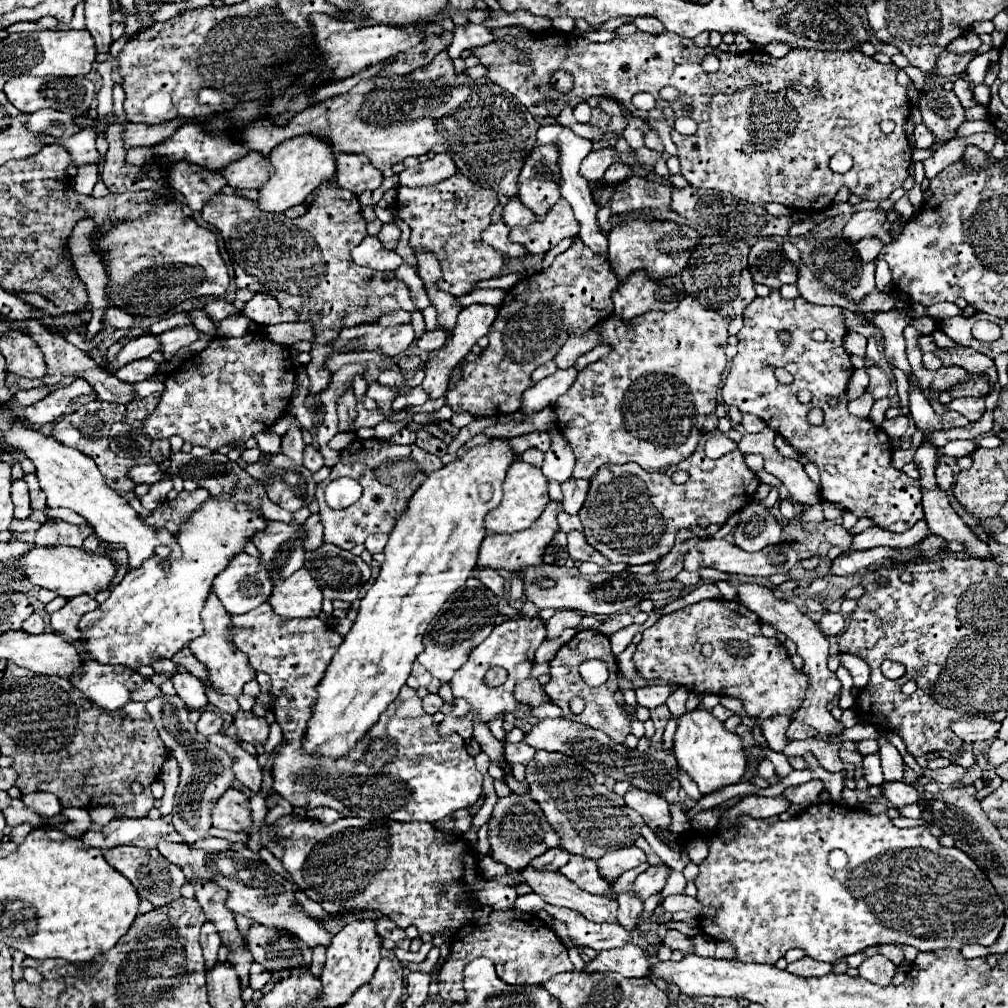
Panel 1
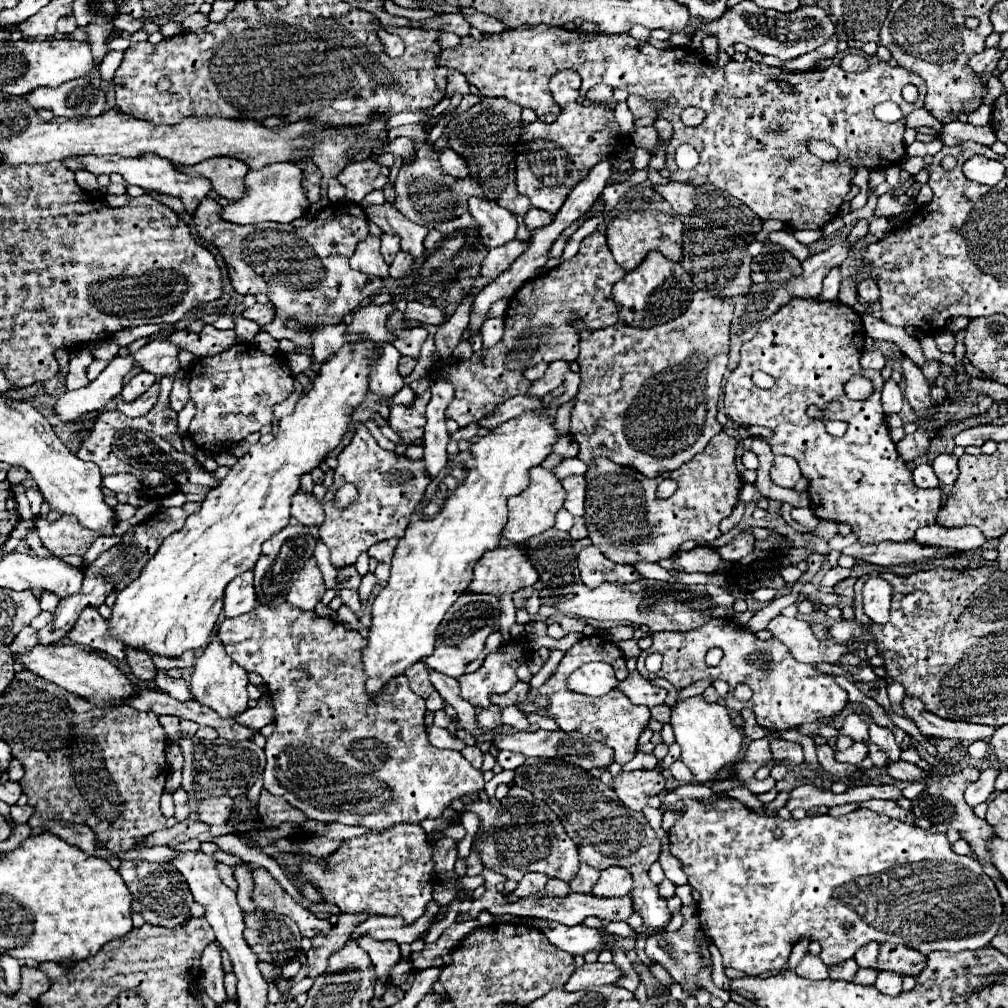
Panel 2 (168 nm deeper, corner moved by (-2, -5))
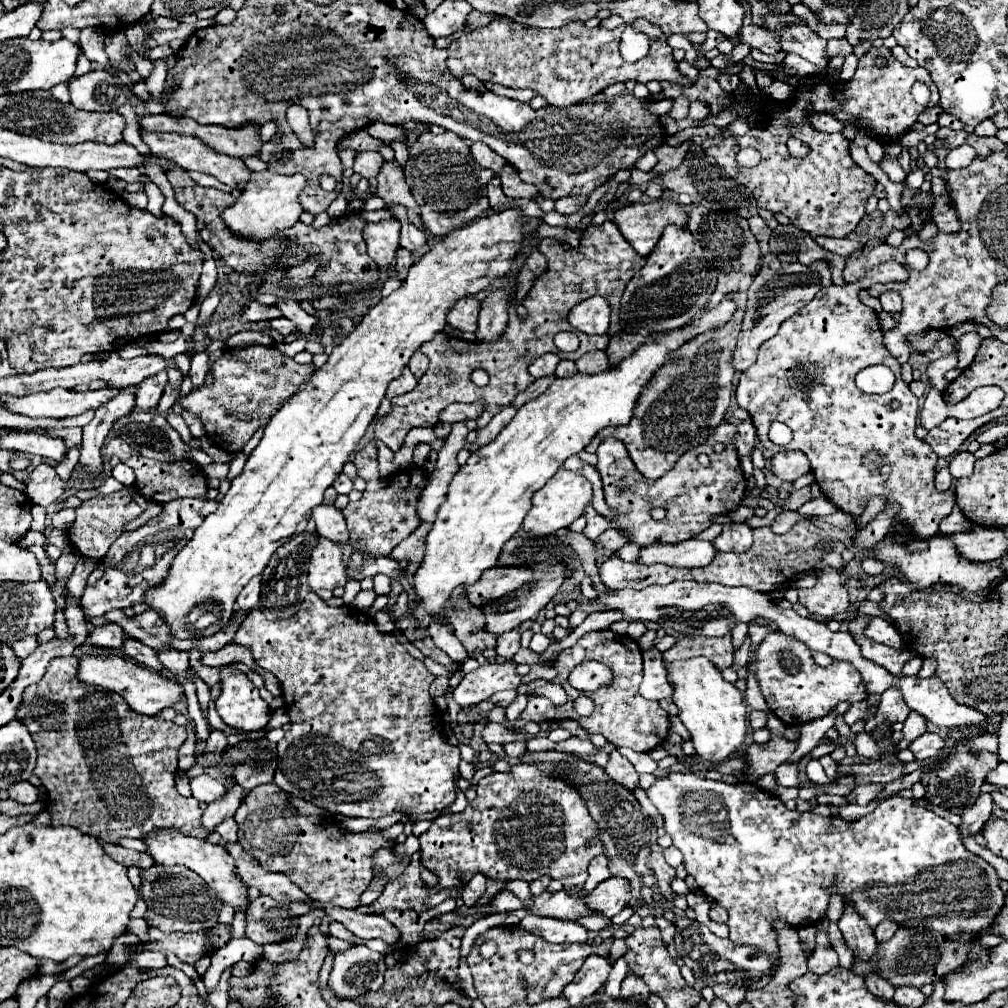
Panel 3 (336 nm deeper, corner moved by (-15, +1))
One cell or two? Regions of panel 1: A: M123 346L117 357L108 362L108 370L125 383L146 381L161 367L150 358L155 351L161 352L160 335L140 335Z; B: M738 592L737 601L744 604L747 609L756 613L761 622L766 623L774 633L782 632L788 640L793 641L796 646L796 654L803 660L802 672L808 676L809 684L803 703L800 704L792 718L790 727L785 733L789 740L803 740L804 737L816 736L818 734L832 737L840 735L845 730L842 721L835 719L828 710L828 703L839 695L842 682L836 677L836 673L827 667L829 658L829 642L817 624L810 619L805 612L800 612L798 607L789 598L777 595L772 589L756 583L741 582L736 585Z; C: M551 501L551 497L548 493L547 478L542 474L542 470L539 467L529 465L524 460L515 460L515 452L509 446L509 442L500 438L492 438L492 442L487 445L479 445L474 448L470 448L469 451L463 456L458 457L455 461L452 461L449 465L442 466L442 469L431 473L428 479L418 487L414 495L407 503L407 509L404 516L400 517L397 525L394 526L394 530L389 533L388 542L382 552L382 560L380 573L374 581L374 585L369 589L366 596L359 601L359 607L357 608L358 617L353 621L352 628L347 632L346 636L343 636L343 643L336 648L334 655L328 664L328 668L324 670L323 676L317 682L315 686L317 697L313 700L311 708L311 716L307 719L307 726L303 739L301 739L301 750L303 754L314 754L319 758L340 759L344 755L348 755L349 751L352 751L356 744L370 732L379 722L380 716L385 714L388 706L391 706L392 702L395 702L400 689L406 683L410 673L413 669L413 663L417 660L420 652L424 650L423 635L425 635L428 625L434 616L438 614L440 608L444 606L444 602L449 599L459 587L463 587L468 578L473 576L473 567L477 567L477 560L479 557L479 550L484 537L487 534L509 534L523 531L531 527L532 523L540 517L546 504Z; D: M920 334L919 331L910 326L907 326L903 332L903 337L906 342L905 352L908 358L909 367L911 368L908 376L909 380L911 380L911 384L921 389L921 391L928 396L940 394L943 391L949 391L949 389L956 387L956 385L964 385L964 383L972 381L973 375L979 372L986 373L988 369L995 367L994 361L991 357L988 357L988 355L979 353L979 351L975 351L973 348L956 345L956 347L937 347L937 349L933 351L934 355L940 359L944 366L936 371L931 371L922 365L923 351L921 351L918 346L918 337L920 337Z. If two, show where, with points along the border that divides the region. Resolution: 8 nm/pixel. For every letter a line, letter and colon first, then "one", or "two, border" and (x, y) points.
A: two, border (149, 357), (143, 356), (126, 362), (115, 372)
B: one
C: two, border (515, 460), (505, 470), (499, 502), (484, 516), (483, 527), (487, 533)
D: two, border (943, 367), (952, 365), (962, 366), (972, 375)

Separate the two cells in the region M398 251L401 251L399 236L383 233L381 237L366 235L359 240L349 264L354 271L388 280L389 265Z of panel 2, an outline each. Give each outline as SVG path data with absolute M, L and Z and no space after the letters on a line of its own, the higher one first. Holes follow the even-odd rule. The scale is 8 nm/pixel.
M383 233L381 235L381 254L386 264L392 264L398 251L401 251L399 236Z
M366 235L366 238L359 240L349 261L354 271L373 275L381 280L389 278L389 265L381 254L381 237L379 236Z

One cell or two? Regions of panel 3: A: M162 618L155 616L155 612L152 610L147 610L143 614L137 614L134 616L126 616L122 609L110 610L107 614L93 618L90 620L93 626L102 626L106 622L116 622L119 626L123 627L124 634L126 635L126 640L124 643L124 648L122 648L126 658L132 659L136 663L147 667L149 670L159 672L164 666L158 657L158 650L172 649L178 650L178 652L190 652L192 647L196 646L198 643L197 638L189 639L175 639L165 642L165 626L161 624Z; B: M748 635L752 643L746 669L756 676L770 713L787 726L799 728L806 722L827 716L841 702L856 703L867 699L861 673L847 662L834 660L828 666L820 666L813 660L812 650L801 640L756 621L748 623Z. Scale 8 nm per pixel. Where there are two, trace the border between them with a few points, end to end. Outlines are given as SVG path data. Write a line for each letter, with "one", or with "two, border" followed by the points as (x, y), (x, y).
A: two, border (126, 637), (134, 637), (157, 650)
B: two, border (774, 631), (771, 631), (756, 646), (751, 658)

